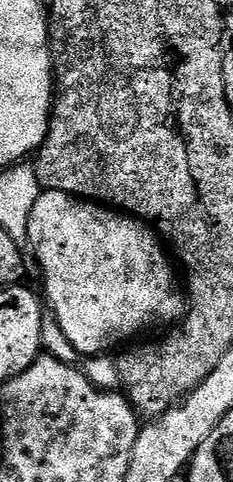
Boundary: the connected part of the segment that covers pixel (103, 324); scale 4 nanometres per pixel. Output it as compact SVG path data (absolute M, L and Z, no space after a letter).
M44 190L34 203L34 212L30 212L28 242L36 245L36 258L44 273L43 297L47 309L62 332L66 332L66 340L70 340L77 355L103 355L119 342L128 342L151 326L168 328L183 319L186 294L181 283L180 286L176 283L172 262L164 251L165 243L149 223L135 216L99 202L77 198L75 194Z

